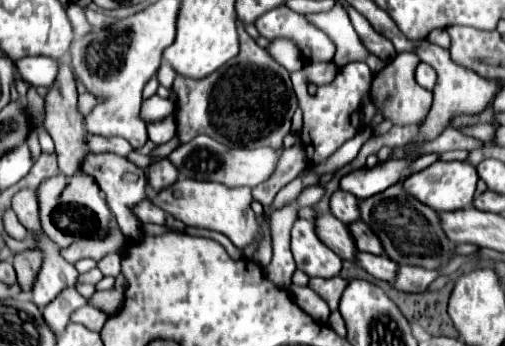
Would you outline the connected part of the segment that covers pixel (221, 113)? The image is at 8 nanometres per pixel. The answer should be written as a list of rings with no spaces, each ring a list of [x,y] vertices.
[[[239,23],[239,41],[241,51],[237,57],[233,57],[229,63],[219,67],[215,73],[203,77],[203,79],[191,79],[177,75],[173,89],[177,93],[177,135],[181,143],[189,143],[197,135],[207,135],[211,139],[217,139],[219,143],[225,143],[227,147],[281,147],[283,137],[291,131],[291,117],[297,109],[297,95],[293,91],[289,71],[279,65],[265,49],[261,49],[245,31],[245,27]]]

